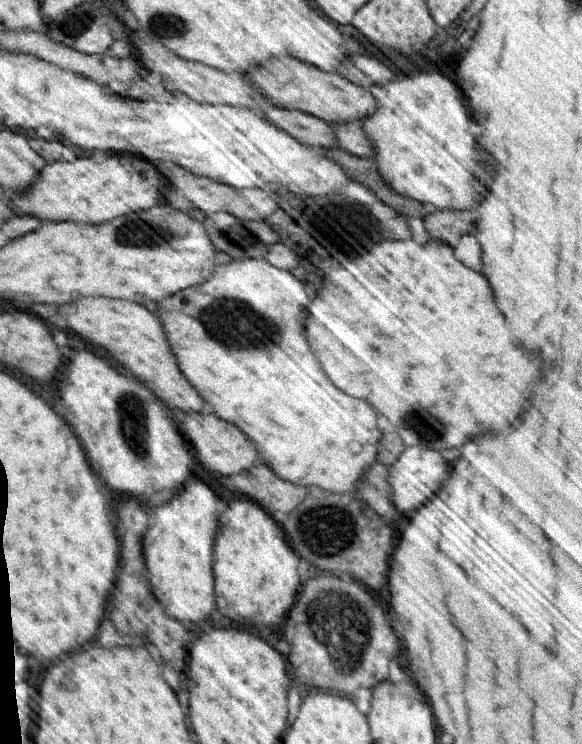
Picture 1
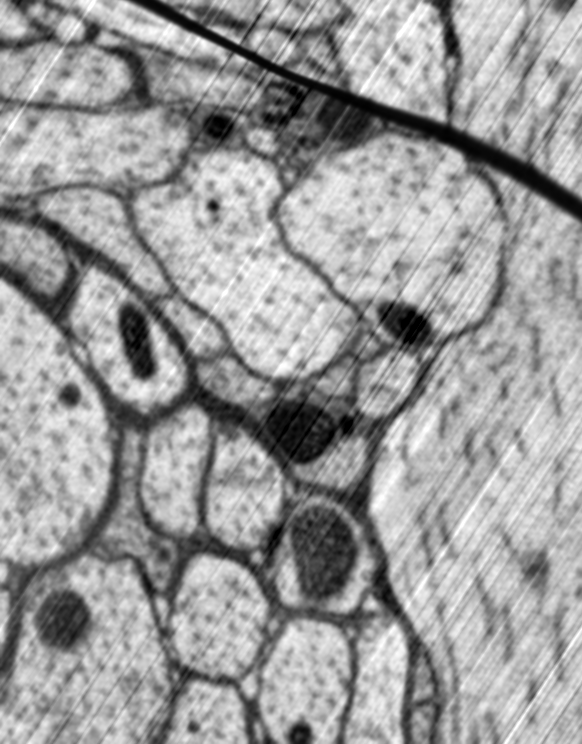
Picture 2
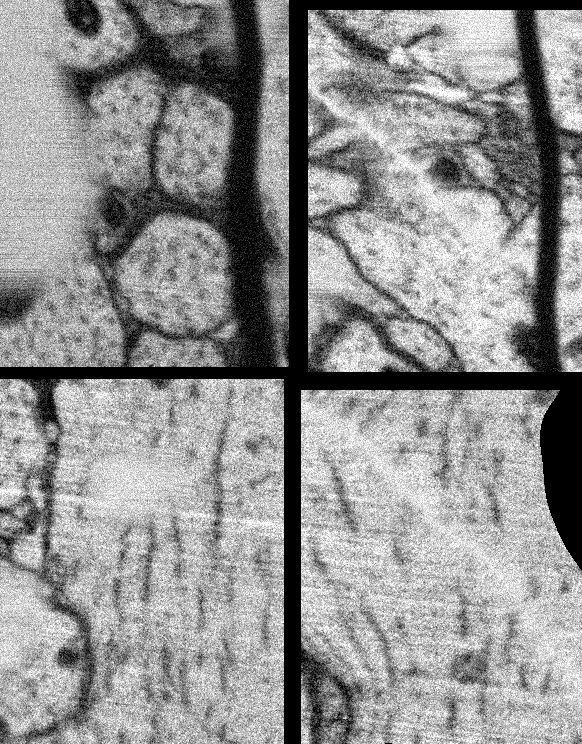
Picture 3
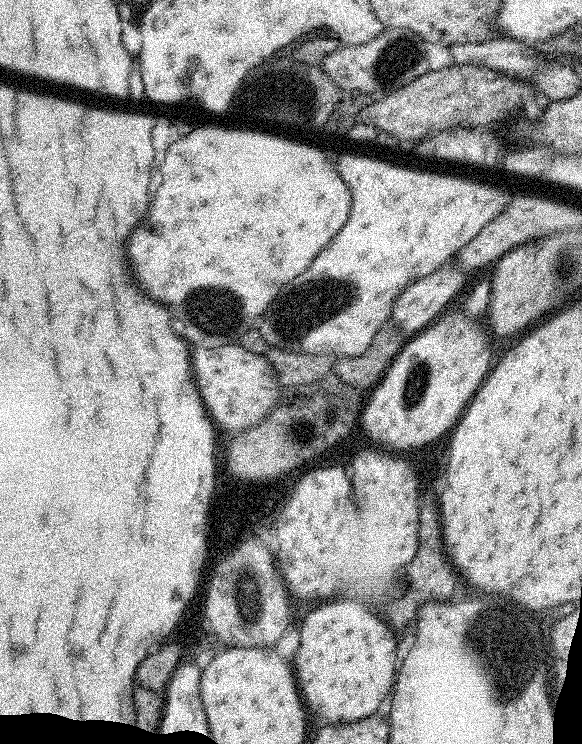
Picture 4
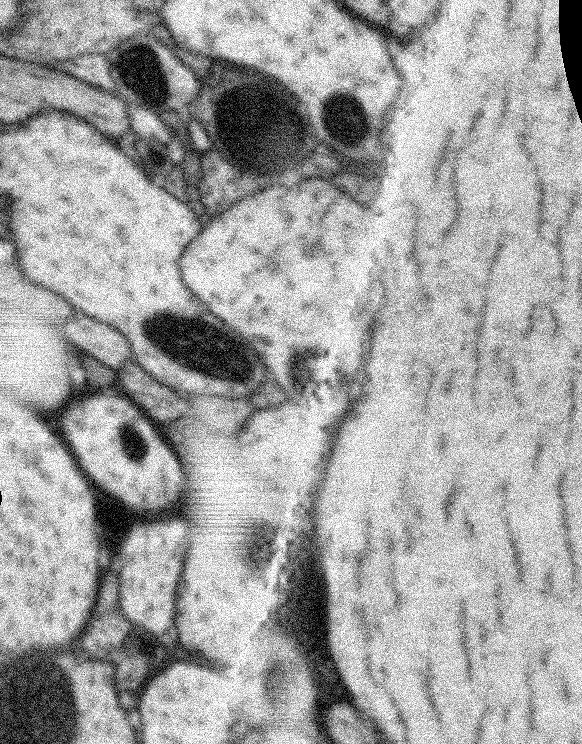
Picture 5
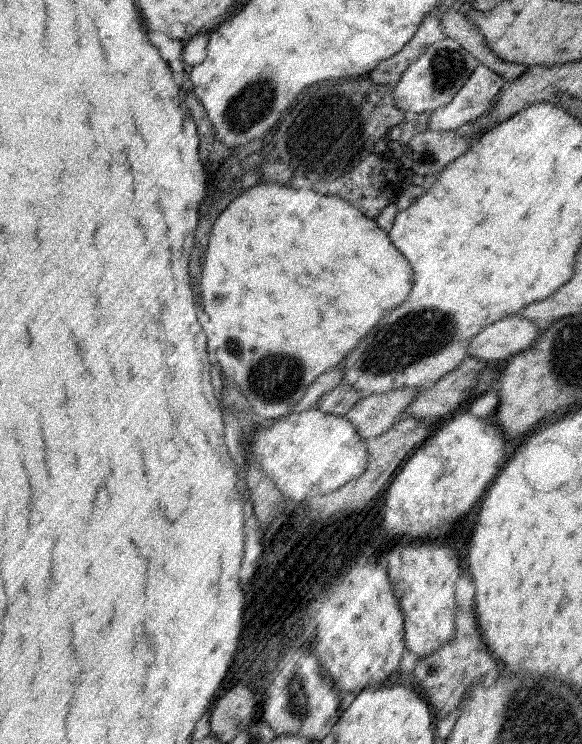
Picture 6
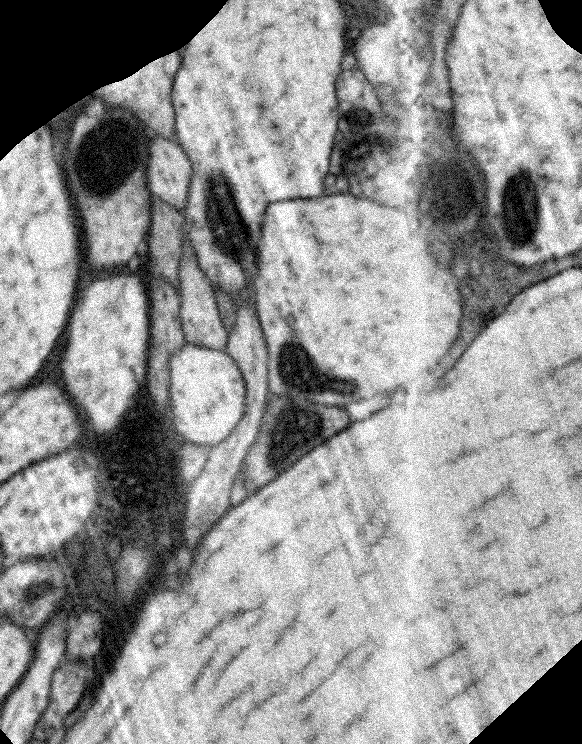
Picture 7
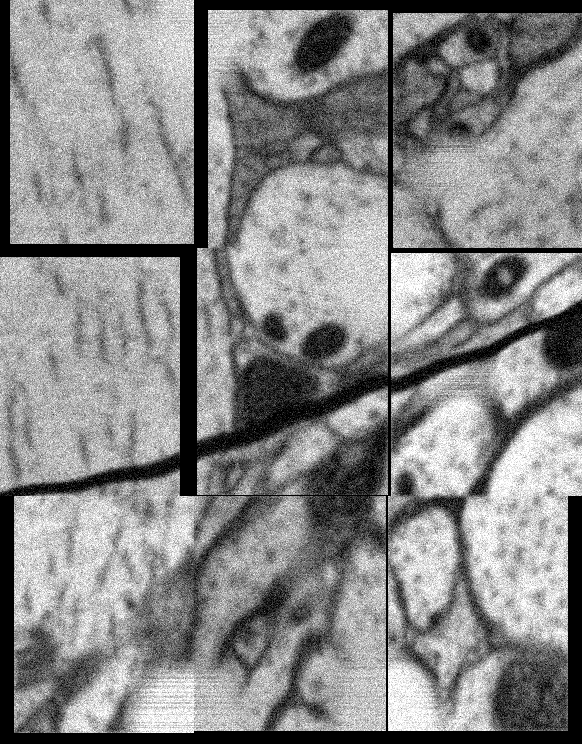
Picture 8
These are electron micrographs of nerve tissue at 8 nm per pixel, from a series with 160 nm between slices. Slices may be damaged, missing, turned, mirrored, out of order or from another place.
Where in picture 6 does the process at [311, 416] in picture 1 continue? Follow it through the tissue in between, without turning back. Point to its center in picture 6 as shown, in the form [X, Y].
[501, 229]

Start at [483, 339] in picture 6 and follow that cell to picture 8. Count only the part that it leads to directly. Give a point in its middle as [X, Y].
[573, 290]

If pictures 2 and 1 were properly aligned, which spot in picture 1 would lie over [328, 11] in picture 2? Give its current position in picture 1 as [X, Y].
[330, 89]

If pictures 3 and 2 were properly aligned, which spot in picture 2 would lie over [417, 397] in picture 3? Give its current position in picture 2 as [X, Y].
[512, 355]

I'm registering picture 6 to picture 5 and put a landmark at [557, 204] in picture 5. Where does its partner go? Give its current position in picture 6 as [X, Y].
[21, 196]

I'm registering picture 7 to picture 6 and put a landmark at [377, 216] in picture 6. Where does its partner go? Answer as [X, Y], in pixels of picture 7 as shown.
[347, 195]

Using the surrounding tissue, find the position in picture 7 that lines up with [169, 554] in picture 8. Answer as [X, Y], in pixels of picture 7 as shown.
[218, 647]

